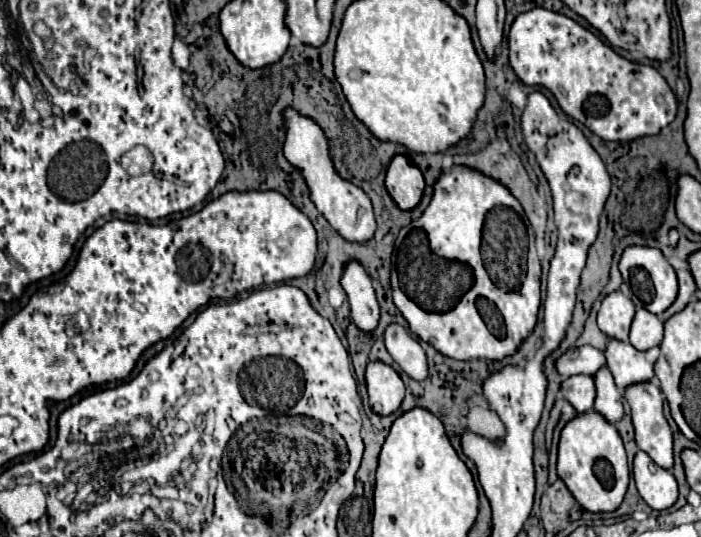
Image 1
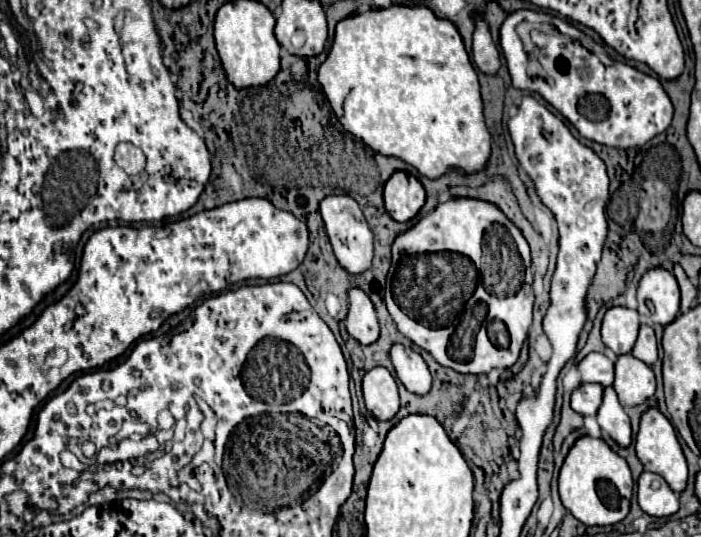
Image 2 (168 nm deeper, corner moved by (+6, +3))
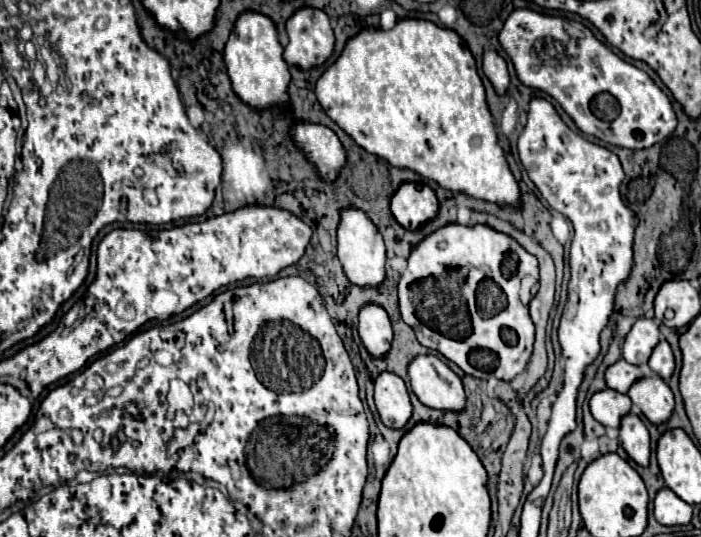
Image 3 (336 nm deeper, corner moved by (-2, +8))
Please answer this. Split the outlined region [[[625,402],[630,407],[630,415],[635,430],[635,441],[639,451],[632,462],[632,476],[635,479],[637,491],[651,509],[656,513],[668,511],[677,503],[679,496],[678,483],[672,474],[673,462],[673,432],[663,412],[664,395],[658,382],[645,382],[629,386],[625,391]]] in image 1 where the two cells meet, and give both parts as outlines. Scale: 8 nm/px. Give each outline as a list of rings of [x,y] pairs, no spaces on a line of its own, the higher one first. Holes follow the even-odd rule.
[[[652,381],[629,386],[629,388],[626,388],[625,397],[625,402],[630,407],[630,415],[635,430],[634,439],[639,447],[639,451],[648,454],[657,466],[671,471],[675,464],[673,462],[673,432],[669,422],[665,419],[663,412],[664,395],[660,391],[658,382]]]
[[[642,451],[636,453],[632,465],[637,491],[654,512],[668,511],[677,503],[678,483],[670,470],[657,466],[649,455]]]

